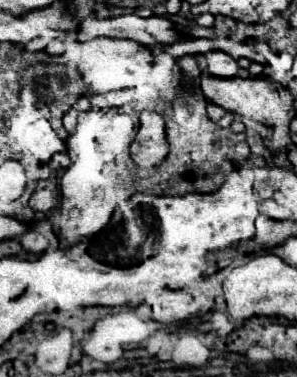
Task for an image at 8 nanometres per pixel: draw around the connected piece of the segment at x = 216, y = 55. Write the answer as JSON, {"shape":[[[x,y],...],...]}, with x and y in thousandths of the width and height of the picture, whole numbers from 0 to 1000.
{"shape":[[[704,138],[704,143],[690,143],[690,164],[697,164],[697,191],[731,207],[791,207],[798,202],[798,186],[805,186],[798,159],[758,138]]]}

